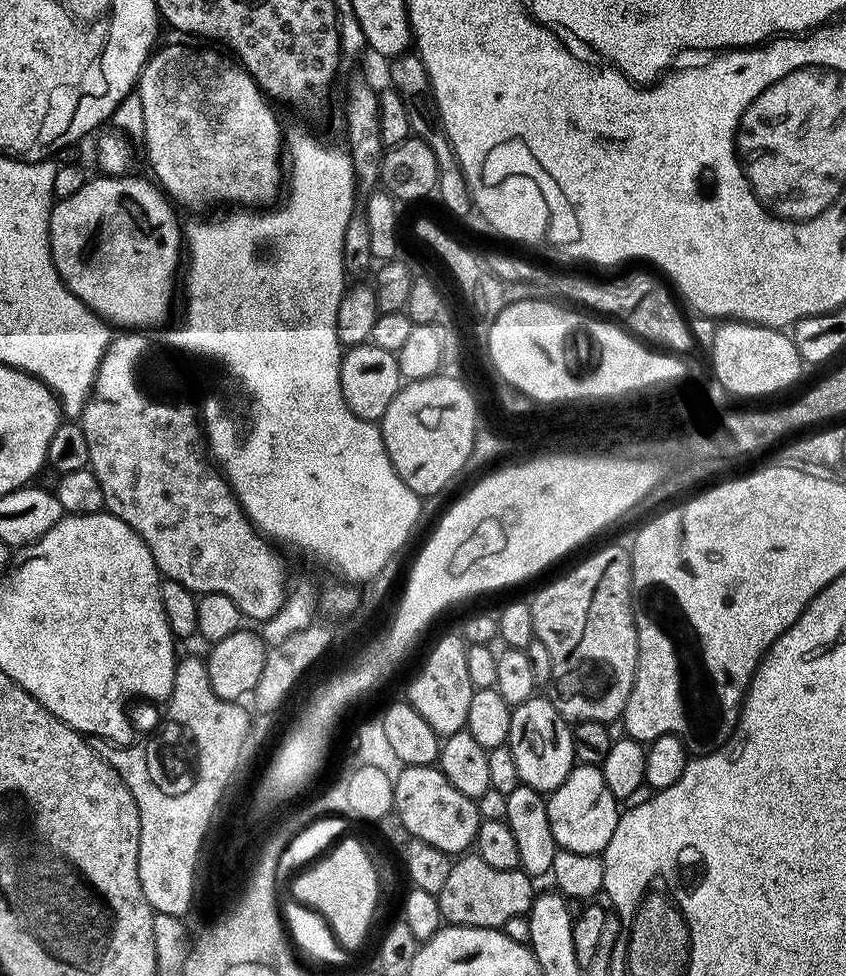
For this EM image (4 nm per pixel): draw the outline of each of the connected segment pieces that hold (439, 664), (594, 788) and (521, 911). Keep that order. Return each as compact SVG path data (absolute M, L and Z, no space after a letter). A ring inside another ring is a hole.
M459 635L444 636L432 648L428 661L420 668L420 673L412 680L406 699L409 704L430 722L436 735L443 738L455 732L465 731L466 713L470 710L473 694L470 673L466 671L466 644Z
M577 763L571 774L547 797L548 813L550 814L550 830L554 830L557 849L574 850L574 854L590 854L591 856L603 853L604 848L614 835L614 826L618 826L621 809L614 794L610 794L610 786L606 786L603 767L595 764Z
M464 854L453 859L450 874L442 890L435 893L441 921L448 926L466 926L467 928L503 929L510 918L527 916L532 901L538 895L533 877L520 868L497 870L475 854Z

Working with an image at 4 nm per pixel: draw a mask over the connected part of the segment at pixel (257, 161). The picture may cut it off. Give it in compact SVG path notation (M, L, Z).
M168 44L165 48L157 47L145 62L144 69L140 72L138 91L142 98L145 123L142 146L144 146L145 154L148 155L148 164L152 167L153 174L151 173L151 175L154 177L155 183L173 201L178 200L182 204L216 204L221 200L224 204L232 203L232 206L268 206L282 192L282 149L286 144L286 136L282 128L280 132L280 124L276 121L275 114L272 113L271 106L273 107L273 105L270 103L269 97L261 92L256 84L256 79L245 70L243 64L237 62L231 55L220 52L211 52L208 48L187 48L184 44Z

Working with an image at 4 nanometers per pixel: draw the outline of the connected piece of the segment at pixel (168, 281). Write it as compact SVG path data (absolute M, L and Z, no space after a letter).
M100 174L100 177L89 179L78 194L70 194L70 198L56 200L52 205L52 213L48 215L48 245L52 251L52 261L58 270L65 286L88 307L91 312L97 312L100 319L120 330L148 330L155 324L160 324L168 316L172 308L172 279L177 279L182 268L182 249L185 247L182 224L176 221L176 212L171 208L169 197L151 179L139 180L133 174L109 176Z

